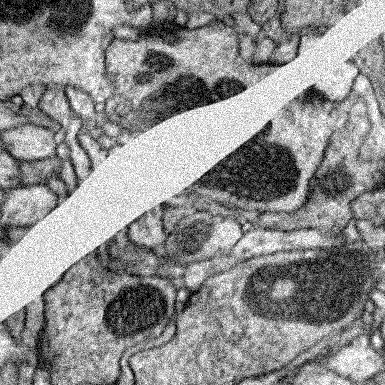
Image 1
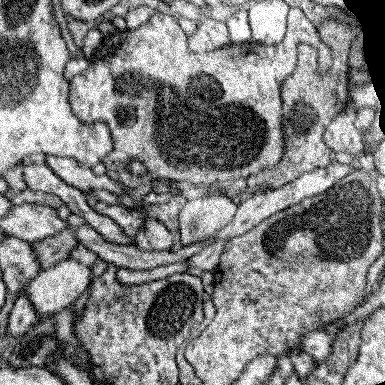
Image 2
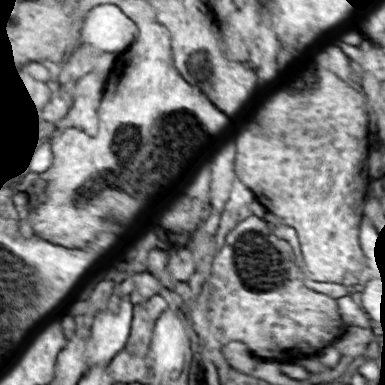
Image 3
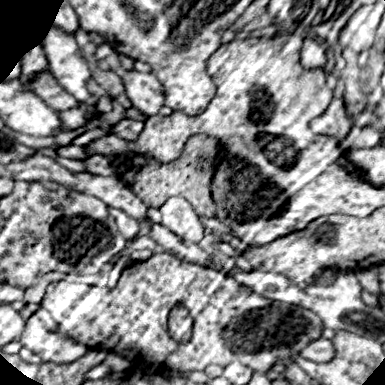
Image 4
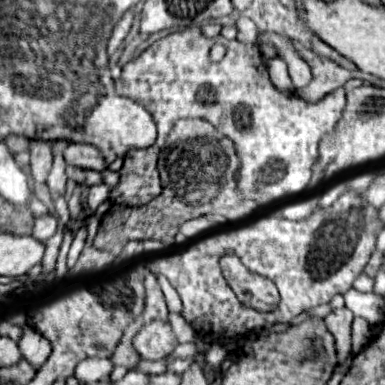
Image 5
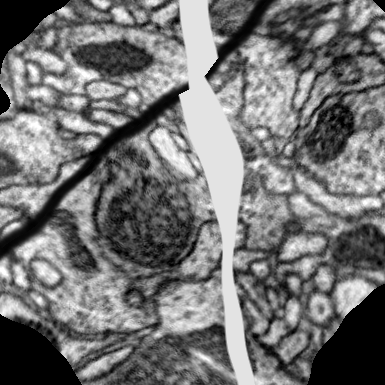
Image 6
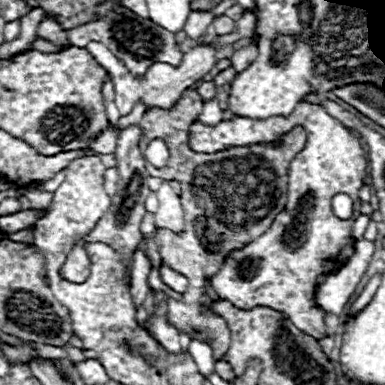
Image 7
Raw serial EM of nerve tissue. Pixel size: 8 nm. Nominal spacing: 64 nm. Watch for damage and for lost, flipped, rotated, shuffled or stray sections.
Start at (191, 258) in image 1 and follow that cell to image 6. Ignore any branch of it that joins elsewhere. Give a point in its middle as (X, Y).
(162, 141)

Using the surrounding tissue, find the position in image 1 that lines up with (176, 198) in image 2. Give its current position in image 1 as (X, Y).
(187, 206)

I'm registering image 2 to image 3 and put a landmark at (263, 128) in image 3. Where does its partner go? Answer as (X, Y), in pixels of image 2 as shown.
(272, 242)

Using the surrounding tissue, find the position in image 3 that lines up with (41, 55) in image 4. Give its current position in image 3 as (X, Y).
(110, 370)

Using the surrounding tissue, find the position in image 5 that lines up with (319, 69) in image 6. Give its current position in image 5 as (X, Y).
(178, 329)

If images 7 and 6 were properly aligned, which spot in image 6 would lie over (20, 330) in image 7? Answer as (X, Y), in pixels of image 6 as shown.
(231, 0)

